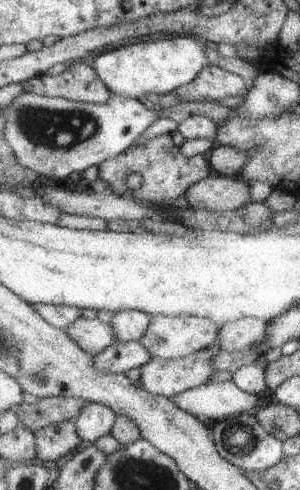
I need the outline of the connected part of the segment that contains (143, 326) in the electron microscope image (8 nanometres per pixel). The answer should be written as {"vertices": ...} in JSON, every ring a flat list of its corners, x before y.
{"vertices":[[134,309,120,311,114,314,109,322,120,343,139,341,152,322,152,315]]}

